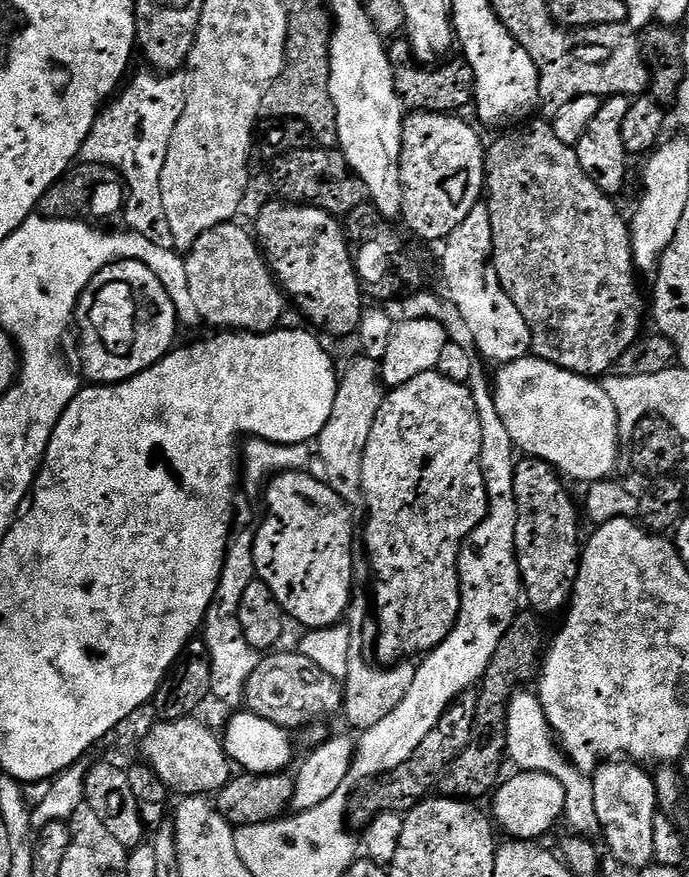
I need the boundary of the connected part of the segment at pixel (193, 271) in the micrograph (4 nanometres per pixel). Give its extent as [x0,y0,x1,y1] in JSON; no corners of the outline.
[184,222,286,332]

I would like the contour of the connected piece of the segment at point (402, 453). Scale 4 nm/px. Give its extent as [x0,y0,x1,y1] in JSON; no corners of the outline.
[361,370,488,666]

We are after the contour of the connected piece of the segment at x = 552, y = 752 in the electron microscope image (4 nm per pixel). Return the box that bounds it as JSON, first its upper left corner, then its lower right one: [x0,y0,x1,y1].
[507,688,600,838]

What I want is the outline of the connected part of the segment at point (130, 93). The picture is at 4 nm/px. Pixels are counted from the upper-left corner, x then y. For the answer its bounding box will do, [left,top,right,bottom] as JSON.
[79,71,184,249]

